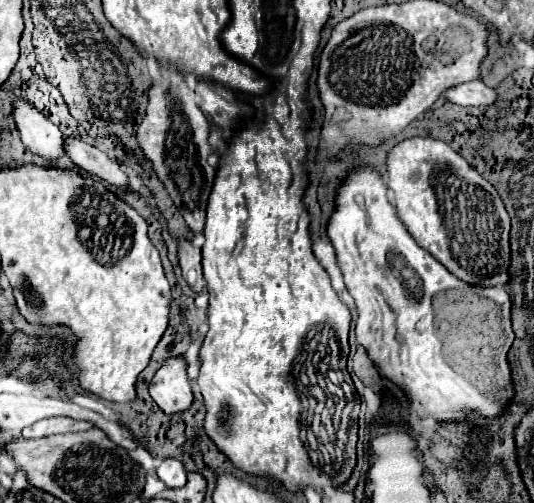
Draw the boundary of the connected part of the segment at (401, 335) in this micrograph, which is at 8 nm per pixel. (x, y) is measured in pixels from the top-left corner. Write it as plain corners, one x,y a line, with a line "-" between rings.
357,169
355,173
351,173
351,177
345,181
345,185
339,189
337,193
337,209
329,219
329,239
337,251
337,263
343,271
345,277
345,285
349,289
349,293
355,299
357,305
357,327
355,327
355,335
357,335
357,343
363,345
369,353
369,359
373,361
375,369
379,371
381,377
387,377
391,383
395,383
409,401
417,401
423,407
425,419
433,421
435,425
447,425
447,423
463,423
471,417
485,417
485,419
495,419
499,415
505,413
507,405
513,401
515,397
515,389
513,389
513,381
511,381
511,369
509,369
509,361
507,361
507,353
515,341
515,333
511,327
511,297
503,287
491,287
491,289
477,289
465,281
459,281
455,275
451,275
439,261
435,261
427,251
423,251
413,237
407,233
407,229
403,227
403,223
399,221
395,209
391,207
391,203
387,201
387,185
383,181
383,177
371,169

